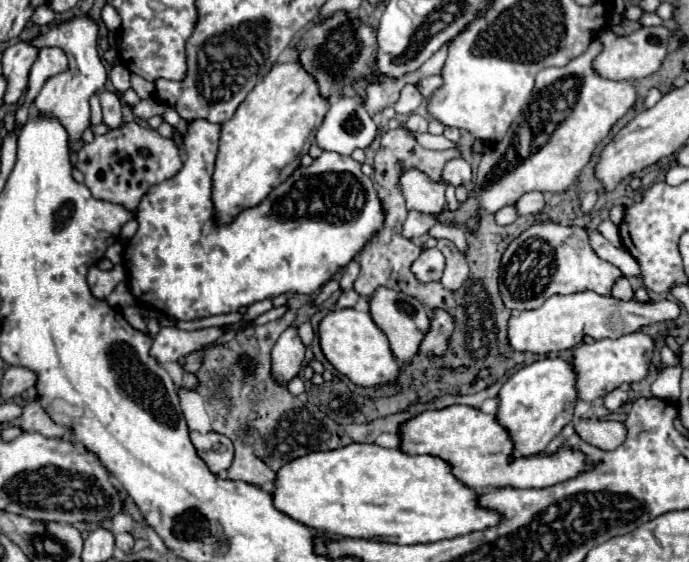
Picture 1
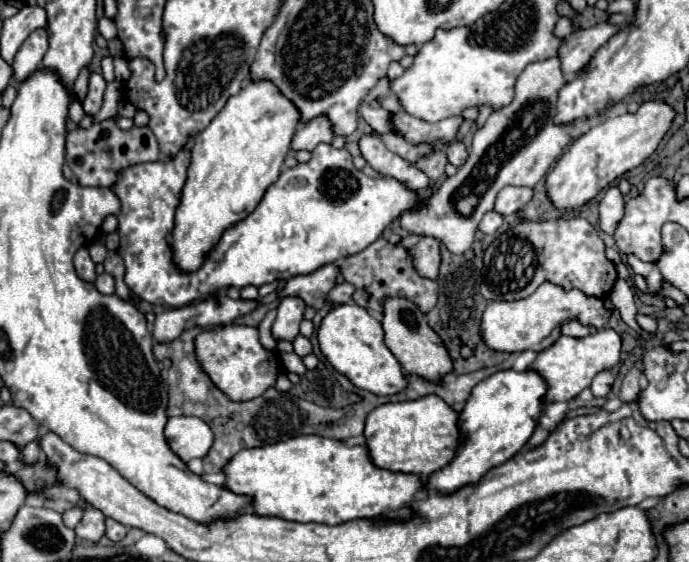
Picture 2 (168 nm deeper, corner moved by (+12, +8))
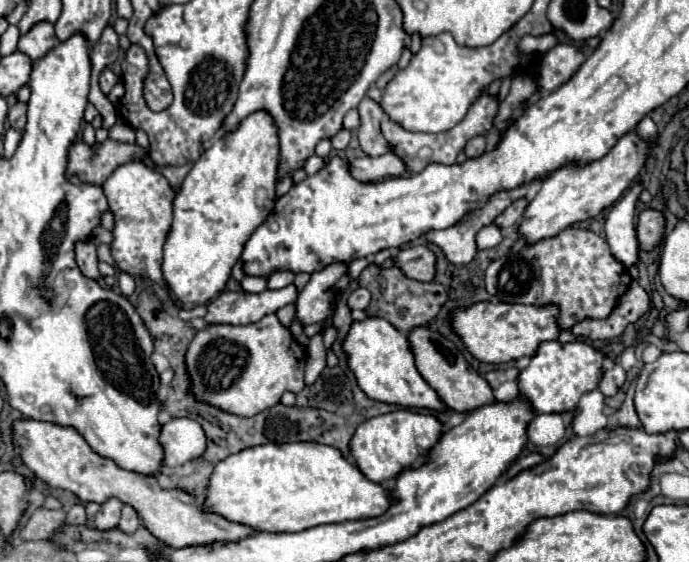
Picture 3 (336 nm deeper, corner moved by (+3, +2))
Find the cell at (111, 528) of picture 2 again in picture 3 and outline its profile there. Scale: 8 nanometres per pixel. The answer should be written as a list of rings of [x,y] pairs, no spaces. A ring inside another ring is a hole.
[[[123,506],[123,516],[119,520],[119,530],[125,532],[125,534],[133,534],[137,528],[139,528],[139,518],[137,518],[135,510],[129,508],[129,506]]]

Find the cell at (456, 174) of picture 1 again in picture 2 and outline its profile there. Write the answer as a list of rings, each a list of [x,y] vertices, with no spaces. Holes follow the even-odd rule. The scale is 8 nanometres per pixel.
[[[460,140],[452,142],[452,144],[450,144],[450,148],[448,148],[448,162],[450,162],[450,164],[454,164],[454,166],[462,166],[462,164],[466,162],[466,158],[468,158],[466,146],[464,146]],[[462,154],[464,154],[464,160],[462,160]]]

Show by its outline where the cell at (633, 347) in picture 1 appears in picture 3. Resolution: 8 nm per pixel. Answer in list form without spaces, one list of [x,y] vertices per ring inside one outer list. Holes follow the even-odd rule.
[[[583,340],[561,344],[561,342],[543,342],[539,352],[531,358],[529,366],[519,374],[519,394],[527,398],[537,414],[549,412],[569,412],[577,406],[579,398],[585,392],[591,392],[599,386],[603,374],[605,354]]]

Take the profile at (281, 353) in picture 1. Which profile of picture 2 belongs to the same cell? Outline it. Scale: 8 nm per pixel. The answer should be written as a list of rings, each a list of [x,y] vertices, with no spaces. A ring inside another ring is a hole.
[[[286,296],[278,304],[278,314],[272,324],[272,334],[276,340],[294,340],[298,336],[298,328],[304,314],[304,300],[296,296]]]

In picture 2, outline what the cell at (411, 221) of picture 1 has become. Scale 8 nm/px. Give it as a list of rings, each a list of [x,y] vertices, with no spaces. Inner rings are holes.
[[[548,58],[542,62],[532,62],[524,68],[516,82],[516,92],[514,98],[508,106],[494,110],[490,118],[484,122],[482,128],[476,130],[474,142],[470,148],[468,160],[458,168],[458,172],[450,178],[446,178],[434,192],[424,196],[424,206],[416,212],[404,212],[400,218],[400,226],[408,230],[410,234],[422,234],[422,236],[432,236],[438,242],[442,242],[452,254],[464,254],[466,250],[472,248],[474,234],[478,228],[478,222],[486,212],[494,208],[494,198],[504,186],[528,186],[532,188],[536,182],[540,182],[554,160],[570,146],[570,136],[568,130],[570,126],[556,126],[552,124],[552,116],[556,114],[556,92],[566,84],[564,74],[560,72],[560,60],[558,58]]]

